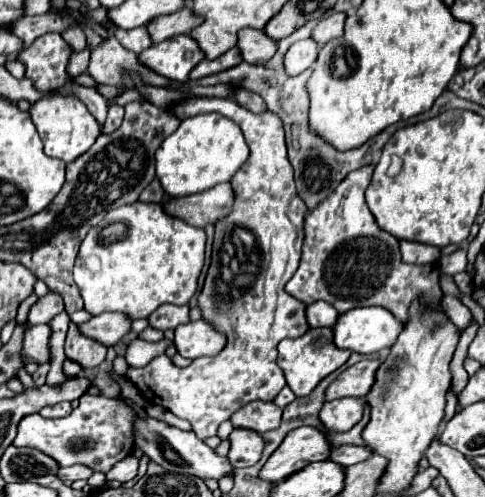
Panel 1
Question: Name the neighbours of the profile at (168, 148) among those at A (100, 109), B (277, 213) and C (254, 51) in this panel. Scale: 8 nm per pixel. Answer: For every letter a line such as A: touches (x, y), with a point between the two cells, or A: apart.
A: apart
B: touches (240, 130)
C: apart

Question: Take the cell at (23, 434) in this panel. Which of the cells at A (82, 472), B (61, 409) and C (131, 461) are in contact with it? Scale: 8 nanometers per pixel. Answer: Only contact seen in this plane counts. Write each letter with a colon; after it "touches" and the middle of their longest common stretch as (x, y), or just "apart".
A: touches (76, 463)
B: touches (54, 417)
C: touches (116, 462)

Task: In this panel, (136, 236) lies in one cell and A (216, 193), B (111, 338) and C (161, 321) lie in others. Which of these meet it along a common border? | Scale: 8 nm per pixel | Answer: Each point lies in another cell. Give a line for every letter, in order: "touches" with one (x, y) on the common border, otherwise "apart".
A: touches (180, 218)
B: touches (115, 311)
C: touches (166, 303)

